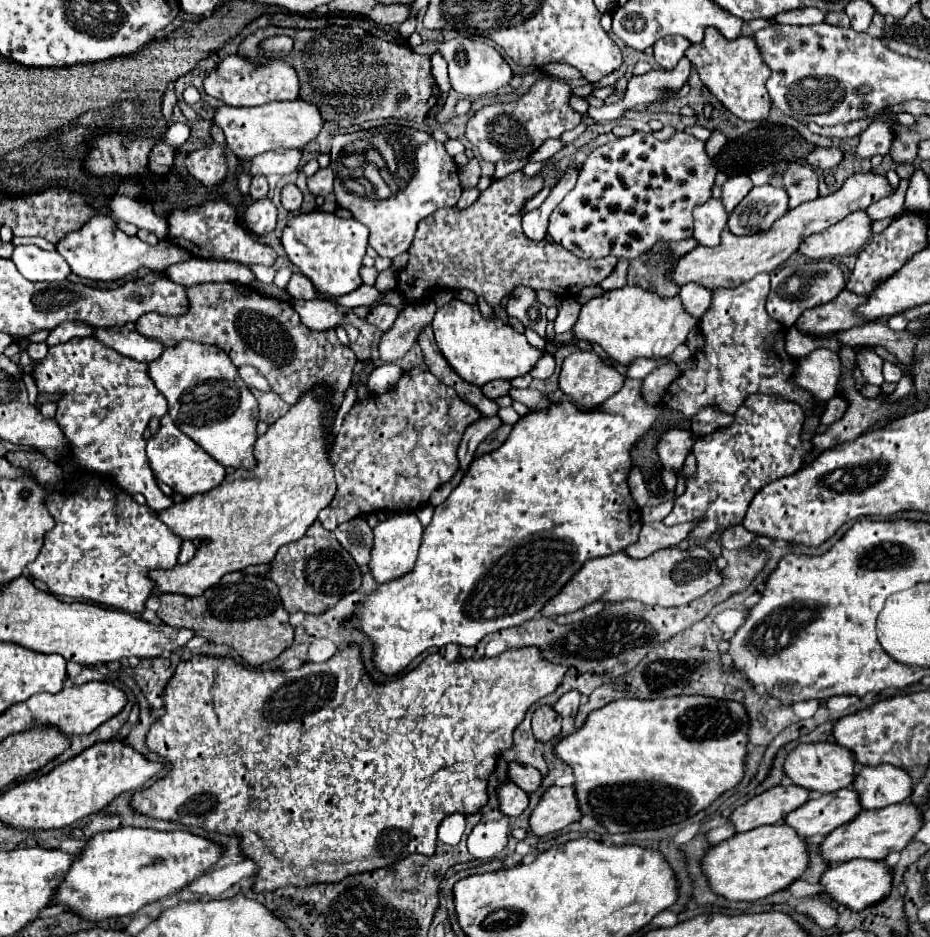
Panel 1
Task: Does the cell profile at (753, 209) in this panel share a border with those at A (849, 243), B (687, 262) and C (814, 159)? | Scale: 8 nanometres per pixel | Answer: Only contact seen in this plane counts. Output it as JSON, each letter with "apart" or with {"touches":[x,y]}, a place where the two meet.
{"A":"apart","B":{"touches":[759,231]},"C":"apart"}

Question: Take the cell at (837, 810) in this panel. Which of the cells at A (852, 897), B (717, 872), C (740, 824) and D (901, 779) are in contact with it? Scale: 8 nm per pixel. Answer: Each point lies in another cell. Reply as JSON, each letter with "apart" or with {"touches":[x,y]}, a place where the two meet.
{"A":"apart","B":{"touches":[793,829]},"C":{"touches":[796,807]},"D":{"touches":[856,795]}}

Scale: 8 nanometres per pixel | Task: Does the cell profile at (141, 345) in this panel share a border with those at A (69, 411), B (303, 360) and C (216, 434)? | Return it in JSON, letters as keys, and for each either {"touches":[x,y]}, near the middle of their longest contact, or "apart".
{"A":{"touches":[117,351]},"B":{"touches":[150,338]},"C":{"touches":[157,357]}}

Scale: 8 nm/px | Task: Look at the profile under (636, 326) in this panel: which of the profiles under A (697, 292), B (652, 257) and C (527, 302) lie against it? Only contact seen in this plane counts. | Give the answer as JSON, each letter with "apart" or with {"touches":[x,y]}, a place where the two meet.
{"A":{"touches":[685,309]},"B":{"touches":[651,291]},"C":"apart"}

